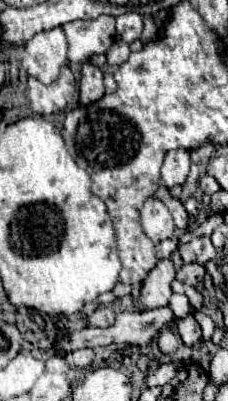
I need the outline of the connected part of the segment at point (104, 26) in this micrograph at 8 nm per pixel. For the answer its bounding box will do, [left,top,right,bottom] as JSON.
[61,16,115,62]

